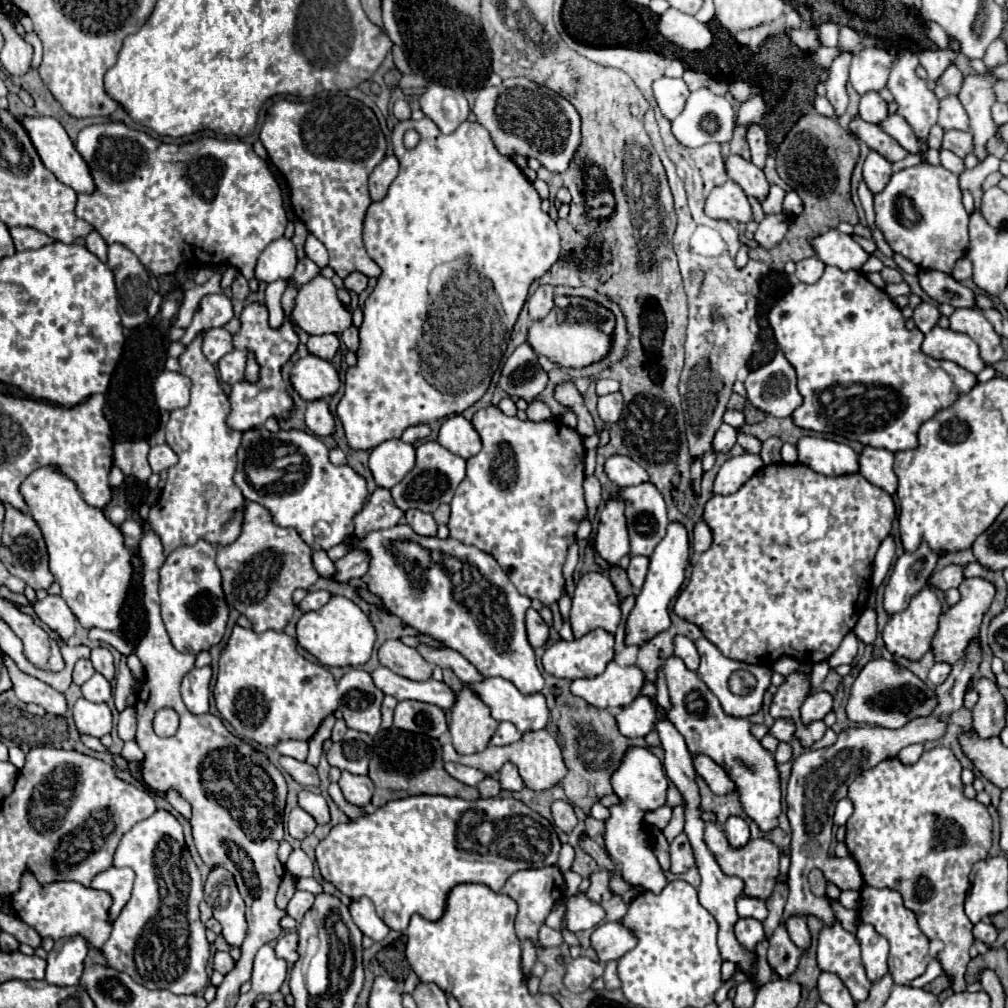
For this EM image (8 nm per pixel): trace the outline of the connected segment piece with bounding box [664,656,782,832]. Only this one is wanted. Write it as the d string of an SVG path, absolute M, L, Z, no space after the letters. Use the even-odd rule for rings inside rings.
M668 658L664 664L664 674L672 700L672 710L666 716L686 738L690 754L702 752L726 770L726 774L736 784L738 796L742 796L742 808L746 816L750 816L762 832L772 832L774 828L778 828L778 818L782 814L782 786L778 764L774 760L774 754L752 736L750 720L724 714L718 698L698 678L696 672L688 670L684 662L680 662L680 658Z

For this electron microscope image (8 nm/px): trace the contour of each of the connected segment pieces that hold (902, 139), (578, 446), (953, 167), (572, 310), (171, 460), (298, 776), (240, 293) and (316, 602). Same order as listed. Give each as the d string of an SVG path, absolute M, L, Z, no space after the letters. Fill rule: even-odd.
M888 114L888 118L884 122L880 122L878 126L886 134L890 134L910 154L916 154L920 150L918 148L918 138L916 138L914 130L908 126L908 122L904 122L904 118L900 118L900 114Z
M488 406L474 414L472 426L482 438L482 450L478 456L466 462L466 478L460 482L450 506L452 516L448 522L450 536L462 544L476 546L498 560L502 570L520 594L552 604L560 598L564 588L562 566L568 546L576 540L578 522L588 514L584 502L584 444L582 436L560 424L548 422L522 422L506 416L500 408Z
M940 150L940 160L942 160L942 166L948 168L950 172L954 172L954 174L960 174L964 170L962 158L958 158L956 154L952 154L950 150Z
M556 296L554 308L542 318L536 320L528 330L528 344L536 354L546 356L558 366L584 368L592 362L604 358L610 350L610 334L614 330L614 316L610 310L586 300L586 298L568 298Z
M162 444L162 446L152 446L148 460L150 460L152 472L158 474L158 472L168 470L170 466L174 466L178 462L178 456L174 454L174 450L168 444Z
M280 756L280 766L302 786L318 786L318 774L316 774L316 768L306 764L306 762L300 762L300 760L294 760L294 758L288 758L288 756Z
M238 274L238 278L236 278L234 284L232 284L232 292L234 292L234 298L238 298L238 300L246 300L246 298L248 298L250 288L248 288L248 282L246 282L244 276Z
M318 590L318 592L308 592L306 598L298 604L302 612L312 612L312 610L318 610L322 608L326 602L330 600L330 592L326 590Z

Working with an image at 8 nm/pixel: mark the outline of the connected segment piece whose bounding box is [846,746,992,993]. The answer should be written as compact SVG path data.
M936 746L928 752L924 752L920 756L920 760L912 766L904 766L898 758L888 758L880 764L876 764L874 768L862 772L850 786L848 786L848 798L852 800L854 804L854 812L852 816L848 818L846 822L846 846L848 846L848 852L850 856L858 862L860 866L860 874L864 878L864 882L868 886L874 886L874 888L890 888L890 890L896 890L902 894L904 898L904 906L908 910L912 910L916 914L916 920L918 920L918 926L920 930L932 940L932 938L938 938L942 940L946 946L944 950L938 954L938 960L942 962L942 968L946 974L952 974L954 976L954 992L964 992L967 989L967 983L964 982L964 972L966 972L966 964L970 962L970 956L968 956L968 950L974 942L974 936L972 936L972 922L968 920L968 916L964 914L964 898L966 898L966 892L968 892L968 886L970 886L970 870L972 866L978 862L978 860L984 860L990 852L990 846L992 846L992 818L988 814L988 808L984 804L980 804L978 800L968 800L964 796L964 784L960 780L960 772L962 772L962 766L960 762L956 760L956 756L952 754L950 748L944 748L944 746Z

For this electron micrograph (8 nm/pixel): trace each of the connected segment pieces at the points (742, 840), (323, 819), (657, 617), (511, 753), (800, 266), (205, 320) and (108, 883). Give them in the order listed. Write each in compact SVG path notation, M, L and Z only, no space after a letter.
M738 816L728 818L728 822L724 824L724 832L726 832L726 838L728 838L728 842L730 842L732 848L746 846L748 840L750 840L748 824L742 818L738 818Z
M302 790L300 796L298 796L298 802L300 802L300 808L304 808L308 814L312 814L318 824L328 824L330 822L328 804L326 804L322 794L314 794L314 792Z
M672 522L668 526L668 532L664 536L664 540L656 546L652 558L650 558L650 568L648 568L648 576L646 582L640 590L640 594L636 596L636 604L626 620L626 636L624 636L624 644L628 646L644 646L648 644L656 634L664 632L670 628L670 614L668 614L668 606L672 602L672 598L678 596L682 584L684 584L684 572L686 572L686 564L688 564L688 556L690 556L690 546L688 546L688 532L684 526L680 526L678 522Z
M538 730L538 732L526 732L518 742L514 744L508 744L506 746L488 746L484 752L478 752L478 754L470 754L470 756L462 756L454 750L454 746L450 742L446 742L442 746L442 758L446 762L460 762L460 764L466 764L466 766L472 766L472 768L478 768L482 770L486 776L494 776L503 764L506 762L512 762L524 784L532 790L542 790L542 788L552 788L556 786L564 776L566 776L566 766L564 766L564 760L562 760L562 754L560 754L560 746L556 744L556 738L552 734L548 734L546 730Z
M810 256L806 260L800 260L796 264L796 278L798 282L806 282L806 284L814 284L820 280L822 272L824 272L824 262L820 262L816 256Z
M224 294L204 296L200 302L200 310L194 314L192 324L186 328L182 336L182 344L190 344L200 330L226 326L232 320L232 316L234 316L234 308L230 298L226 298Z
M108 868L92 880L90 888L104 890L112 896L112 906L108 908L108 922L114 922L124 904L128 902L132 892L132 882L134 882L134 872L130 868Z

